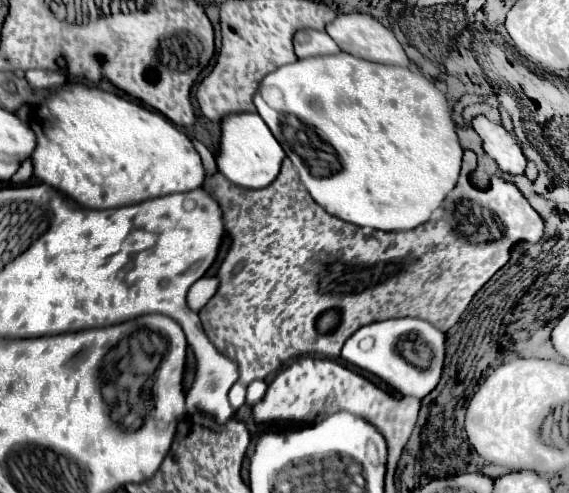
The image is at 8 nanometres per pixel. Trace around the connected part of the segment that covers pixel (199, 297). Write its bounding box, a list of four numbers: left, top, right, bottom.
[186,277,220,313]

